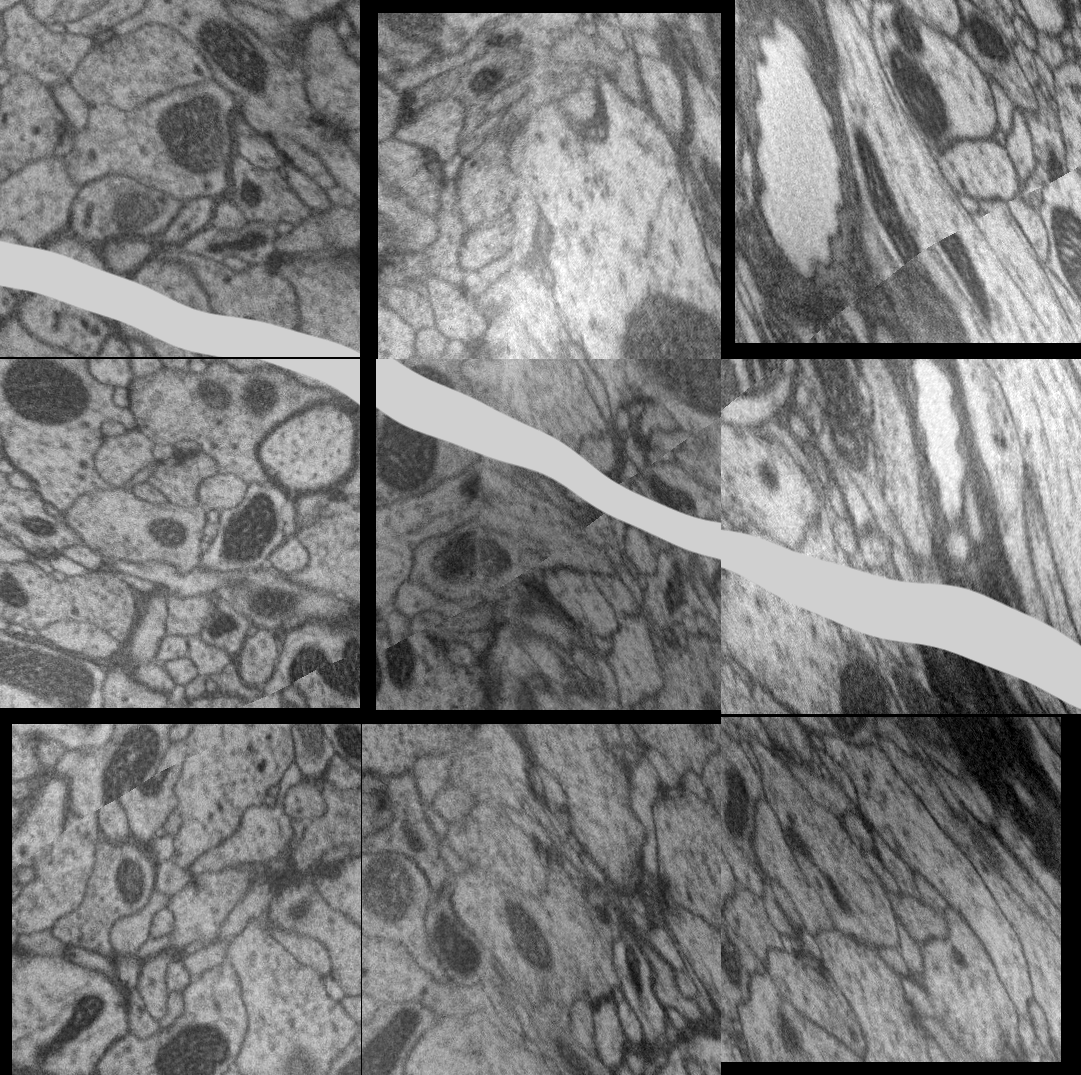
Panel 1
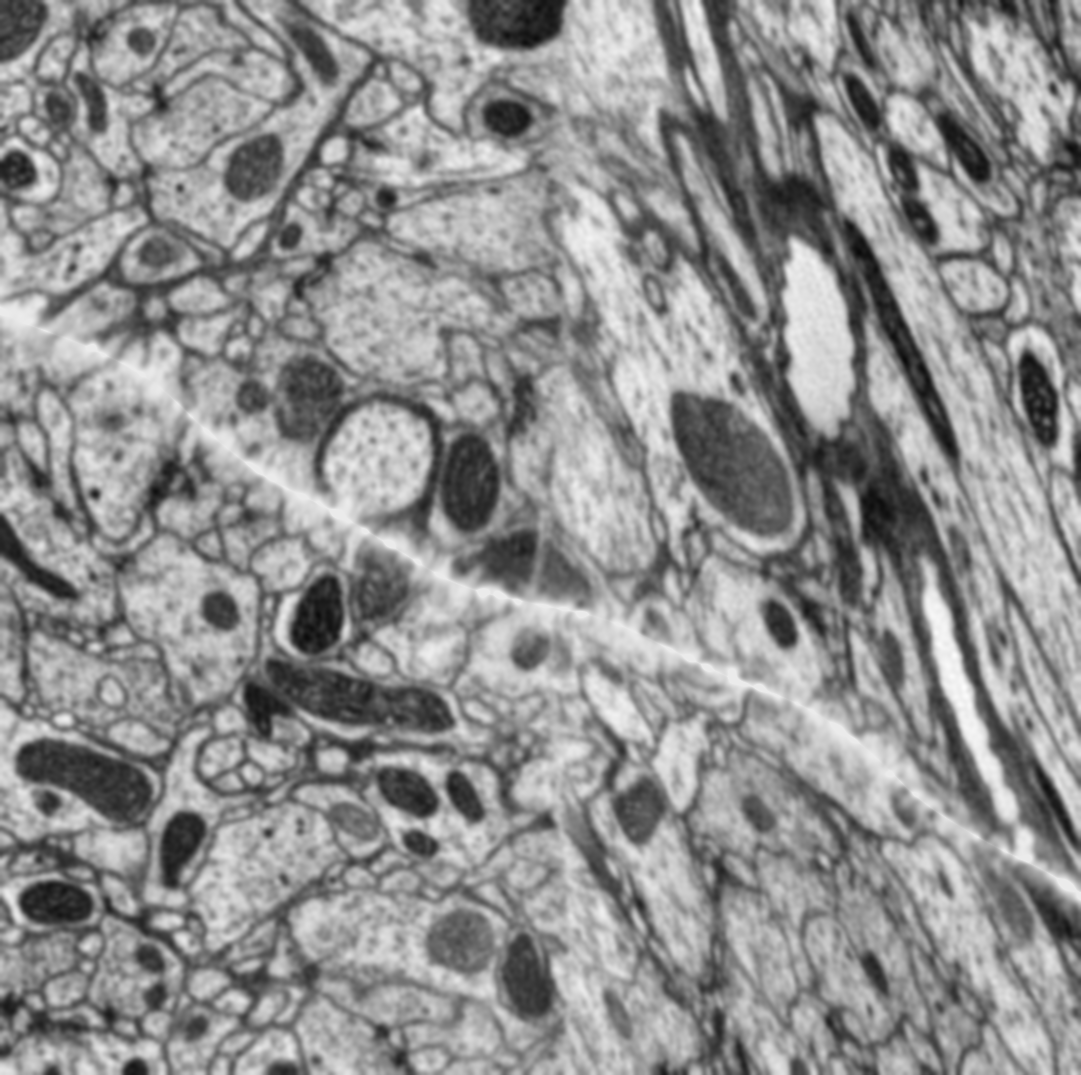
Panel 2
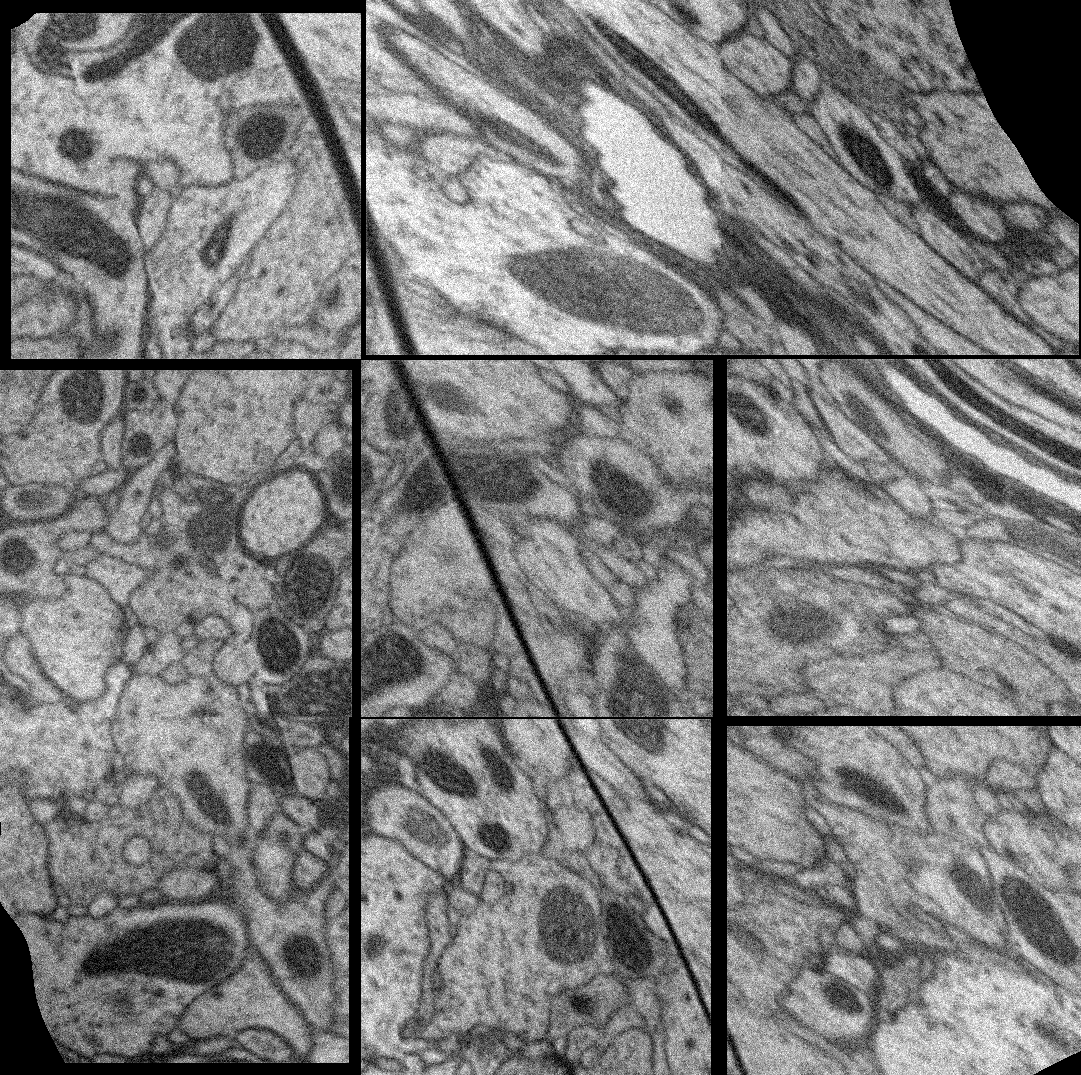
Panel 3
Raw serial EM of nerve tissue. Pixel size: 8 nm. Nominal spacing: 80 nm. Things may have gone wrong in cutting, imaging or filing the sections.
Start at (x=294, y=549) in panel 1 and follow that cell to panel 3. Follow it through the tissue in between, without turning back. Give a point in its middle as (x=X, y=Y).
(x=343, y=644)

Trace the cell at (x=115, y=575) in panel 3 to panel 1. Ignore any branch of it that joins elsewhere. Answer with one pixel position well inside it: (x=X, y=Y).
(x=110, y=363)

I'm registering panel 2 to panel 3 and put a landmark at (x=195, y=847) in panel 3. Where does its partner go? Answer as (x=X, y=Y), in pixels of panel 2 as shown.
(x=155, y=719)

